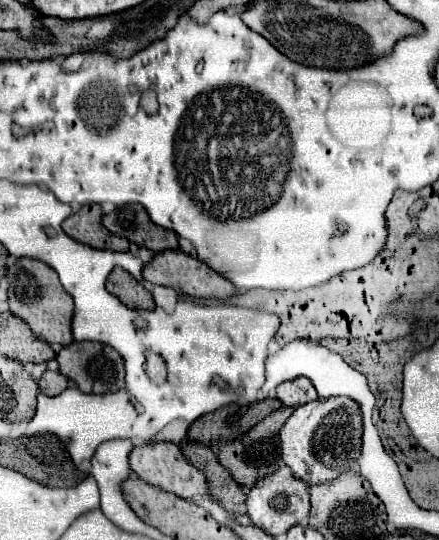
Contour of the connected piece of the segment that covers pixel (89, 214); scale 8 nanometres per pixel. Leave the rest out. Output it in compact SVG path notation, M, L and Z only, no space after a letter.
M91 203L83 205L75 215L67 217L61 227L71 239L83 245L95 249L109 249L109 251L129 251L129 241L109 233L103 227L101 217L103 217L101 207L97 203Z

